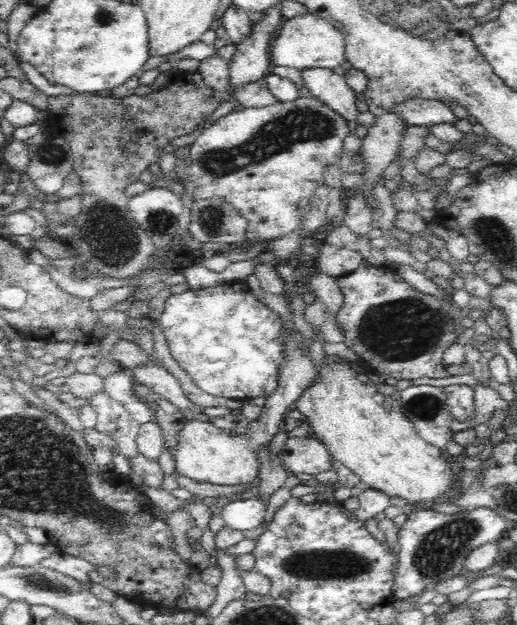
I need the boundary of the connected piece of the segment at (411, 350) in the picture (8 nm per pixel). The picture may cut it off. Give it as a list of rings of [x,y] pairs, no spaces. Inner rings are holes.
[[[363,263],[357,270],[348,275],[338,277],[343,302],[334,313],[334,321],[338,324],[344,343],[359,355],[359,363],[365,364],[365,373],[387,374],[400,380],[413,381],[419,378],[451,378],[451,372],[443,364],[445,350],[456,342],[457,331],[454,320],[433,296],[419,292],[411,286],[394,269],[374,267]]]

